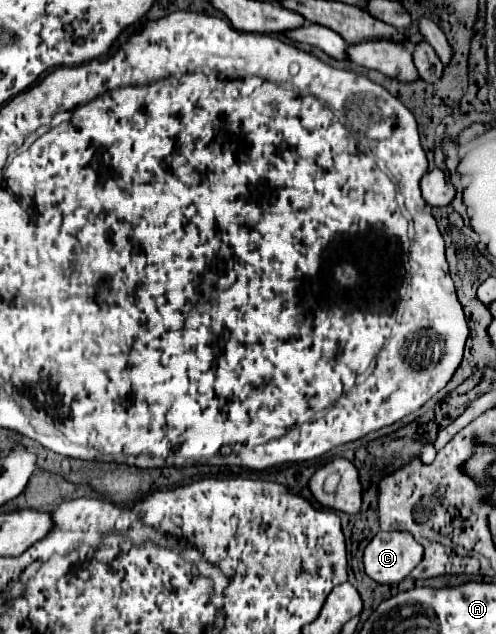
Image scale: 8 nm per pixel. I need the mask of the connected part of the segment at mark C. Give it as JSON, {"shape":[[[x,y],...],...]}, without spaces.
{"shape":[[[380,531],[364,551],[366,575],[380,585],[400,583],[422,561],[422,553],[422,545],[410,533]]]}

